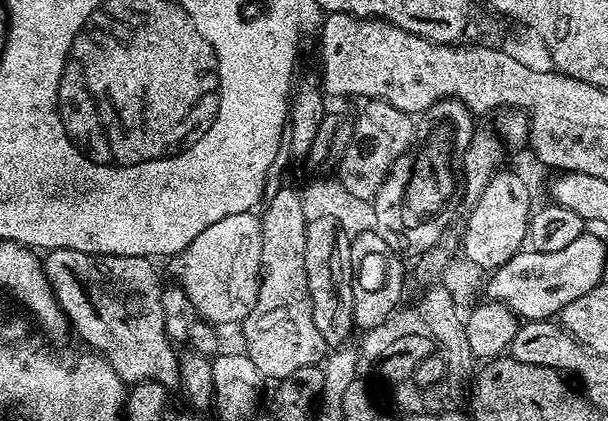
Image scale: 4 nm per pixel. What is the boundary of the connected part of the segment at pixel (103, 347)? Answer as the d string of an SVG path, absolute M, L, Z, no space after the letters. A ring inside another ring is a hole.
M51 248L43 256L44 272L48 278L48 284L52 286L54 297L58 301L58 305L64 310L65 320L73 327L86 342L89 343L91 350L97 355L101 355L110 366L114 369L114 373L118 373L118 377L126 385L141 383L142 381L158 381L162 386L169 389L176 389L180 386L180 355L175 351L173 340L168 338L167 331L163 325L163 307L162 295L165 288L163 282L160 283L160 275L156 272L156 267L151 258L142 255L95 255L94 253L82 253L78 249L58 249Z

